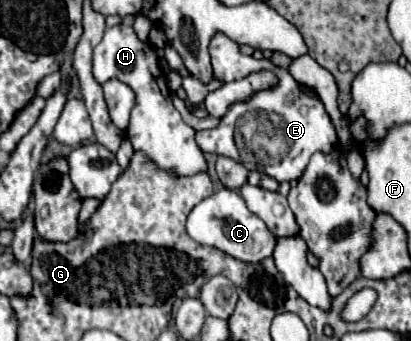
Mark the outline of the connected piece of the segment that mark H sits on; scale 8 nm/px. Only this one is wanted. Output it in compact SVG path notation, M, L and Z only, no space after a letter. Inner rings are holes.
M120 23L104 31L102 41L94 47L94 79L100 85L110 79L120 79L136 93L136 109L132 109L130 127L126 131L126 137L136 151L144 151L160 169L174 175L194 175L198 171L206 171L206 159L194 137L196 131L186 125L174 109L154 47L150 43L142 43L132 27Z

